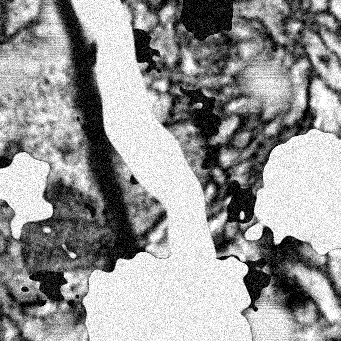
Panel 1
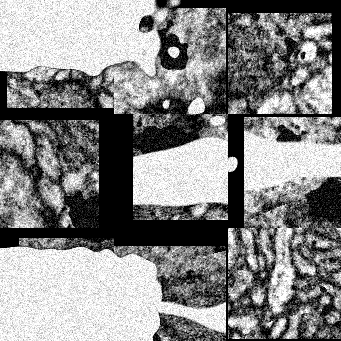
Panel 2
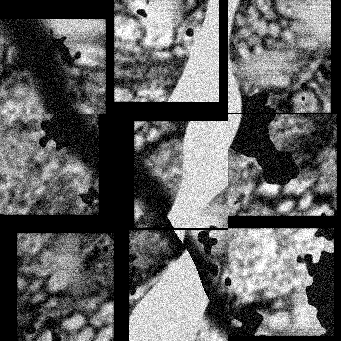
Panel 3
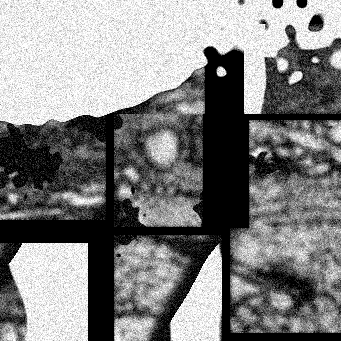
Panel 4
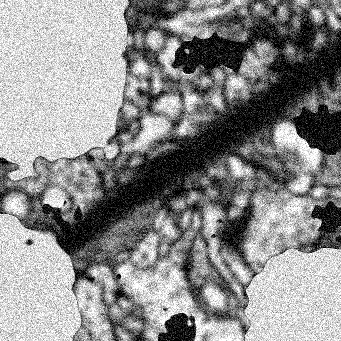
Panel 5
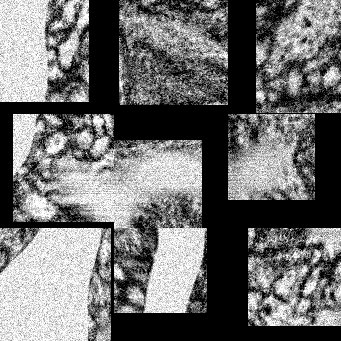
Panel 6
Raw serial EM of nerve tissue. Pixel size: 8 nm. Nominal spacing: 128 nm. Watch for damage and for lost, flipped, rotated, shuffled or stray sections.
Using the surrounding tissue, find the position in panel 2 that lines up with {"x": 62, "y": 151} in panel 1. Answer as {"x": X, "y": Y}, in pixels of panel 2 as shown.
{"x": 265, "y": 123}

